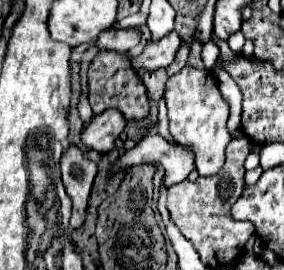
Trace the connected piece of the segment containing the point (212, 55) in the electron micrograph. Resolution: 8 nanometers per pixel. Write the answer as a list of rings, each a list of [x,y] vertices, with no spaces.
[[[208,40],[208,42],[204,44],[204,50],[202,50],[202,60],[204,60],[204,64],[206,64],[208,70],[212,70],[212,64],[218,60],[218,56],[220,56],[218,44],[216,44],[214,40]]]

